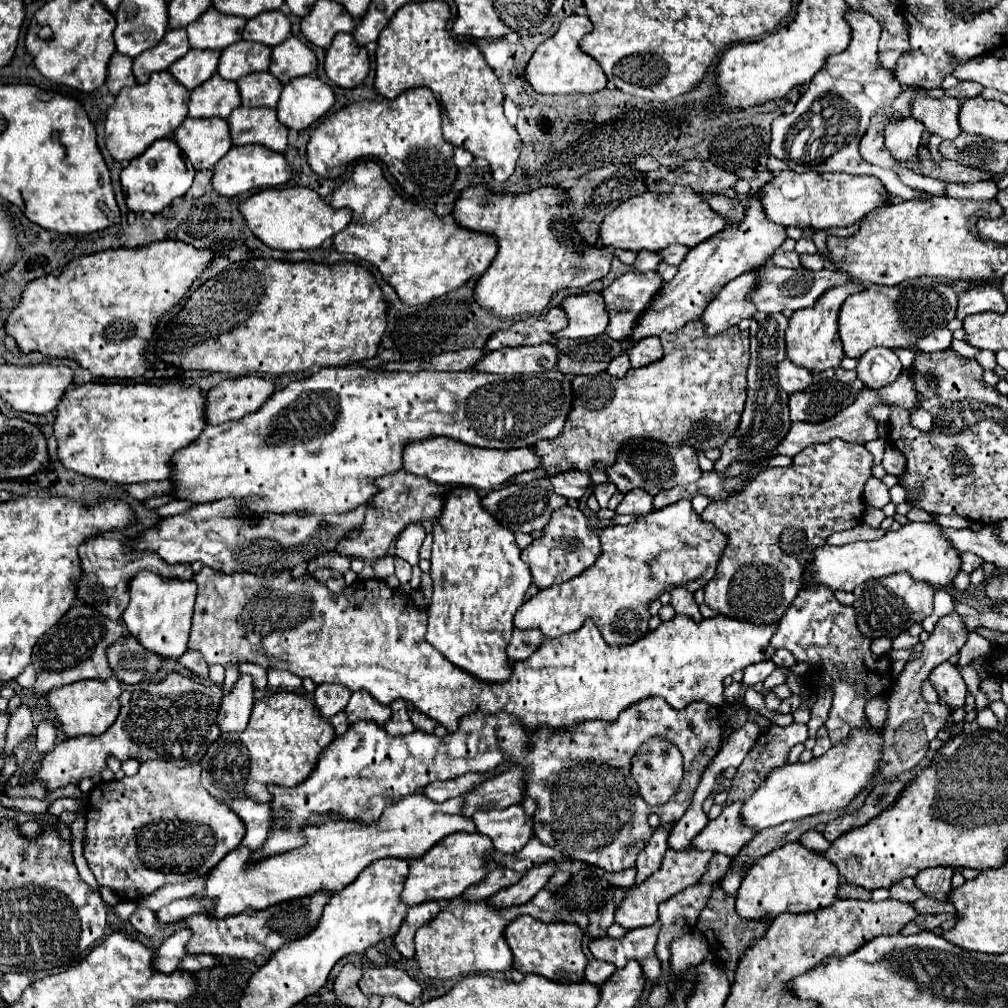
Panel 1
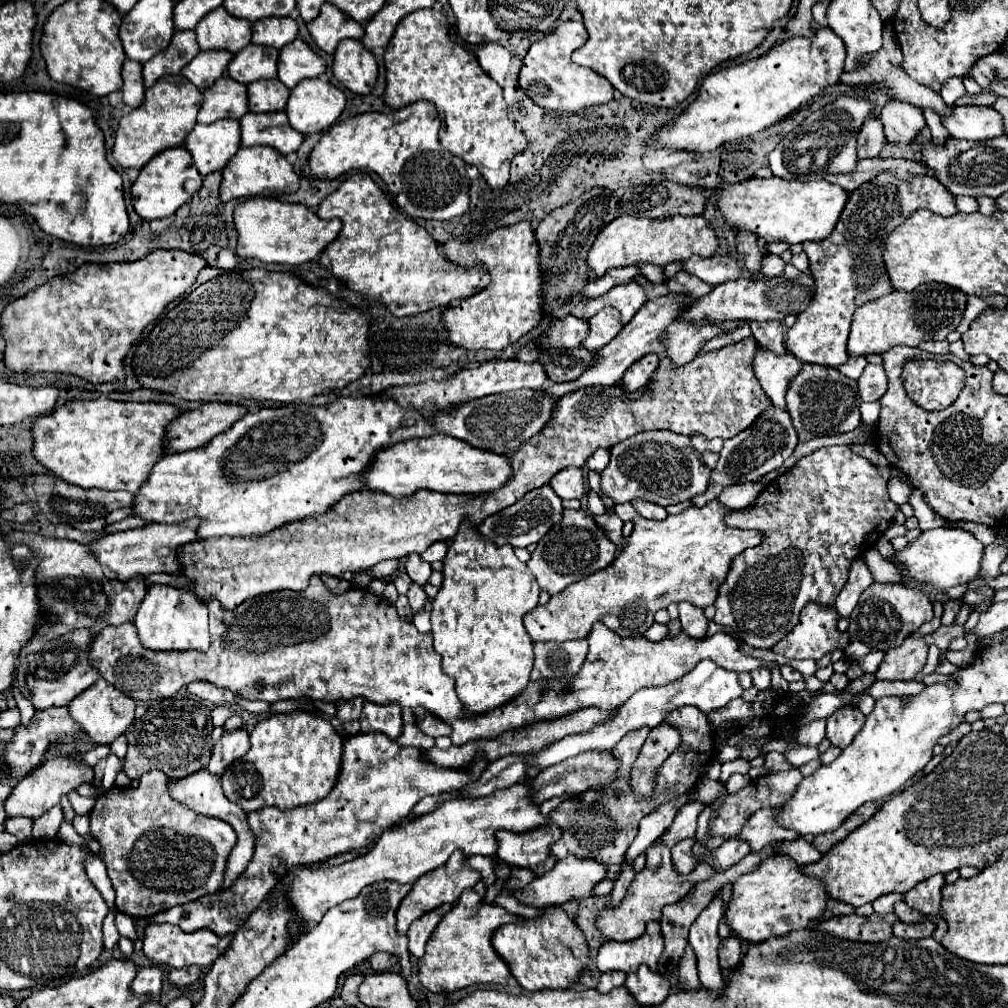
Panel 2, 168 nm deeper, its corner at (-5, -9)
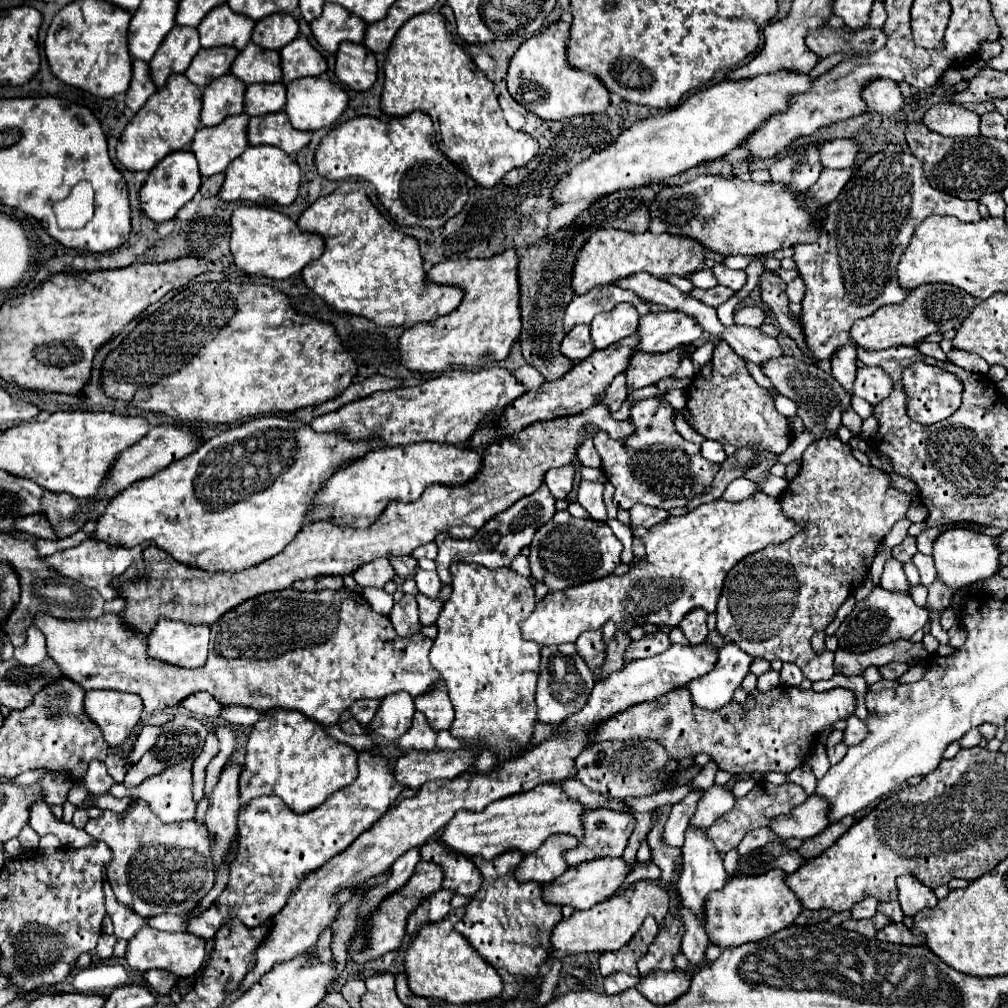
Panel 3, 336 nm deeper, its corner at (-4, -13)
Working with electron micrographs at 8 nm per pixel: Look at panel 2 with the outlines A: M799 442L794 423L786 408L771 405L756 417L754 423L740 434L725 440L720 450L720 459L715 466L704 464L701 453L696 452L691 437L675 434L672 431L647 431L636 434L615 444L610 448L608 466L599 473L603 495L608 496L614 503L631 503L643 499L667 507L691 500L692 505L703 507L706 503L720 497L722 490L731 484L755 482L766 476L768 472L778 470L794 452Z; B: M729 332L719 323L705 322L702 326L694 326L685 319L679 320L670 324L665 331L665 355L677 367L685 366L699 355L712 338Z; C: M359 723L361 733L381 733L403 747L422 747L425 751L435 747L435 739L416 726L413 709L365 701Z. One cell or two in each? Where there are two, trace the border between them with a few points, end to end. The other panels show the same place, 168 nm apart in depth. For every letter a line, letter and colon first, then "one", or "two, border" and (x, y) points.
A: two, border (712, 466), (706, 489), (690, 499)
B: one
C: two, border (402, 709), (402, 729), (395, 740)

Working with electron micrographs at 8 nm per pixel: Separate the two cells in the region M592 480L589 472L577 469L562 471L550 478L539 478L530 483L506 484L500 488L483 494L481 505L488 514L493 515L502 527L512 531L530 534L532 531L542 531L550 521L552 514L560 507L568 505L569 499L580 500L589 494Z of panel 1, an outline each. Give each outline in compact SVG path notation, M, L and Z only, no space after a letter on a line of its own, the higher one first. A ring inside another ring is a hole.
M577 469L562 471L562 473L550 477L549 481L553 490L557 492L557 495L562 495L568 500L580 500L585 494L589 494L592 486L589 472L583 472Z
M539 478L530 483L506 484L500 488L483 494L481 505L488 514L493 515L502 527L512 531L530 534L532 531L542 531L550 521L552 514L560 507L568 505L568 499L557 495L549 478Z

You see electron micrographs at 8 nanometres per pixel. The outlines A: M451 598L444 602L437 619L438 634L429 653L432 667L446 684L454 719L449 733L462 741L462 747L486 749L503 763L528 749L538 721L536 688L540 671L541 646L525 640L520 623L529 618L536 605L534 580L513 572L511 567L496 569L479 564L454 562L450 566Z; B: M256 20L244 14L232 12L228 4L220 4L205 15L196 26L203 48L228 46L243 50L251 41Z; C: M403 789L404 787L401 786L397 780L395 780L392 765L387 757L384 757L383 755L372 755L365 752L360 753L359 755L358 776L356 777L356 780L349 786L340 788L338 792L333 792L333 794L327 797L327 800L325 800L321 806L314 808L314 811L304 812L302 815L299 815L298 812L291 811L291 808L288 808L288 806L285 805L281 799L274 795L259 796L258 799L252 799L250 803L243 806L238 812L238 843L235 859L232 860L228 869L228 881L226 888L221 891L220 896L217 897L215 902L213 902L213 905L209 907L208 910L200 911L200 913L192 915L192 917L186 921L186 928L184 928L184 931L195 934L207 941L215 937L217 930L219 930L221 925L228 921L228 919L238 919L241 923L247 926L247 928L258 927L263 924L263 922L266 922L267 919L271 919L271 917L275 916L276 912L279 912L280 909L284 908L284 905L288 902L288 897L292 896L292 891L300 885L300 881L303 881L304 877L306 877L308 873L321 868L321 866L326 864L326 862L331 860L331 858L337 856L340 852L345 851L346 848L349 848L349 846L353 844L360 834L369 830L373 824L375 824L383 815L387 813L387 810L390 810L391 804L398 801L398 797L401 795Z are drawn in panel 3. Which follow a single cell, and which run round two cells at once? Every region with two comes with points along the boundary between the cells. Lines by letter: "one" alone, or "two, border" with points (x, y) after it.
A: one
B: one
C: one

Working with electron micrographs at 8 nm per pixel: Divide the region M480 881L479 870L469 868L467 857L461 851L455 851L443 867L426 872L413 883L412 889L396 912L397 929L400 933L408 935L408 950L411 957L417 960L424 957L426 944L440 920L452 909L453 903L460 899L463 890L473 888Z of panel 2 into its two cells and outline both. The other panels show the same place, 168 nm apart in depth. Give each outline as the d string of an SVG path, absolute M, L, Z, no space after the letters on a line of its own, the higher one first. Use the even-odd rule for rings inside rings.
M455 851L451 855L451 859L443 867L426 872L426 874L416 880L416 883L413 883L412 889L408 892L404 900L402 900L396 912L397 929L400 933L407 934L414 920L427 914L430 910L434 910L434 908L438 908L438 906L443 906L443 904L453 905L457 899L460 899L463 890L473 888L480 881L481 875L479 870L469 868L467 857L461 851Z
M443 904L438 906L434 910L430 910L427 914L420 916L412 922L410 929L407 931L408 935L408 950L411 957L419 960L424 957L426 944L430 940L432 932L434 932L436 926L443 916L446 915L449 910L452 909L451 904Z

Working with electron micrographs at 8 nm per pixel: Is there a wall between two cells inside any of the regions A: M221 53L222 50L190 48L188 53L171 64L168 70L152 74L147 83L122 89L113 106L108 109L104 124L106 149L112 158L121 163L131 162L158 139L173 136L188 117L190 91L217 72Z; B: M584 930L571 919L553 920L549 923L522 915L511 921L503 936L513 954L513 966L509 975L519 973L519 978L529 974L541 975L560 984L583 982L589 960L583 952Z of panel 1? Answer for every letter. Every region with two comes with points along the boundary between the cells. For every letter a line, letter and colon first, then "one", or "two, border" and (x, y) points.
A: two, border (168, 70), (179, 81), (189, 91)
B: one

